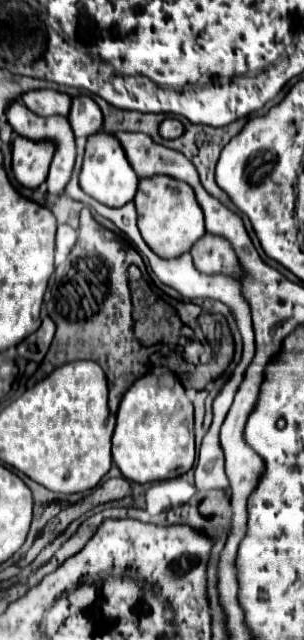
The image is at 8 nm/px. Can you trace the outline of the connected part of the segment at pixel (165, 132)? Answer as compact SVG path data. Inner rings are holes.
M167 118L161 122L159 132L163 138L179 138L183 134L183 124L177 118Z

